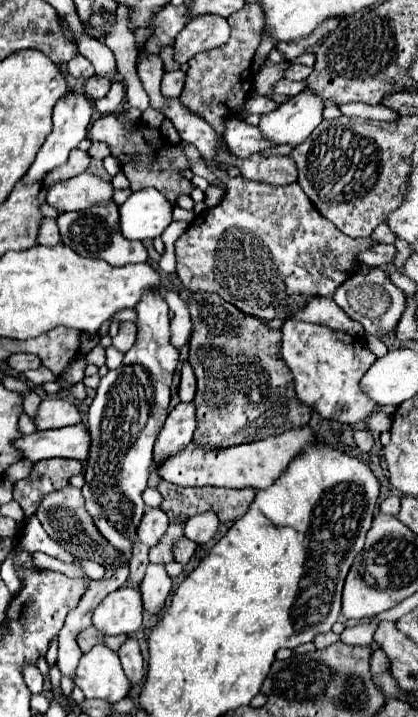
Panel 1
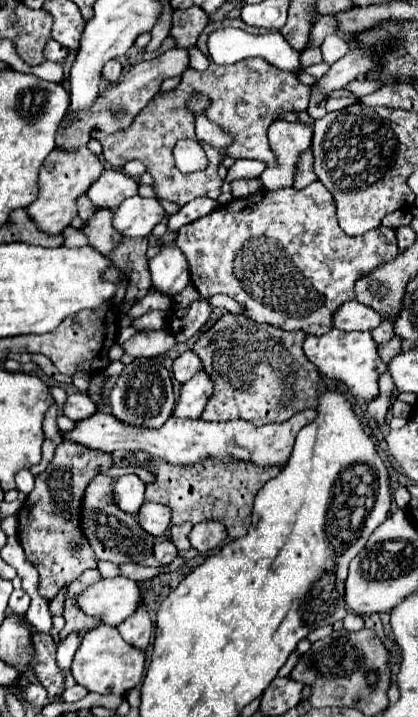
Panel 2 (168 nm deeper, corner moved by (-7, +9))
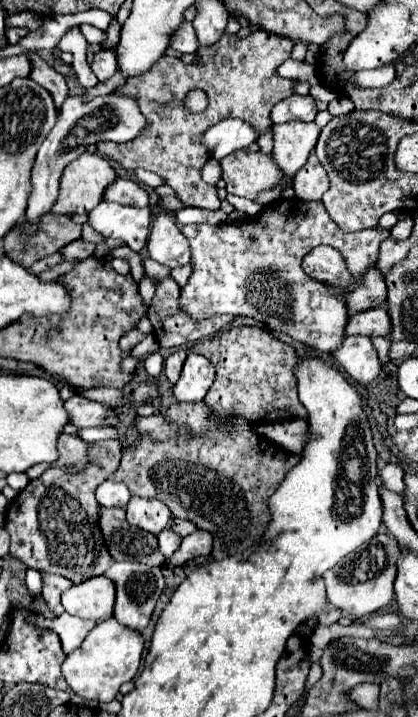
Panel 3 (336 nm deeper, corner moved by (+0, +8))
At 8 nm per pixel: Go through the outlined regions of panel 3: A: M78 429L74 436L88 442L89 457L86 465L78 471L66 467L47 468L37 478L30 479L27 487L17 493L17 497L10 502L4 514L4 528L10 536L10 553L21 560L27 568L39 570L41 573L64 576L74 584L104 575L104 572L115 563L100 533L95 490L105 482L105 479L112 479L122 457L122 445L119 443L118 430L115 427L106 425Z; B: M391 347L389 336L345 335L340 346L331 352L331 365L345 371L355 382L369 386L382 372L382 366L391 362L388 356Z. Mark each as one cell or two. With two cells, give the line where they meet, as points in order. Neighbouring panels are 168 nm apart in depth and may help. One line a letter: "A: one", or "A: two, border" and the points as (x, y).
A: two, border (117, 439), (109, 437), (88, 443)
B: two, border (370, 337), (370, 342), (382, 365)

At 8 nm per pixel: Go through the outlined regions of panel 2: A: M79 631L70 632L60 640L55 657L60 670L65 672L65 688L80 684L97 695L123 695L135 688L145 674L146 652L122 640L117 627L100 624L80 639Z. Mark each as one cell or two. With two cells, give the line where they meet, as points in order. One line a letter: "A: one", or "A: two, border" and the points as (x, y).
A: two, border (81, 641), (75, 650), (70, 664), (70, 671), (76, 683)

